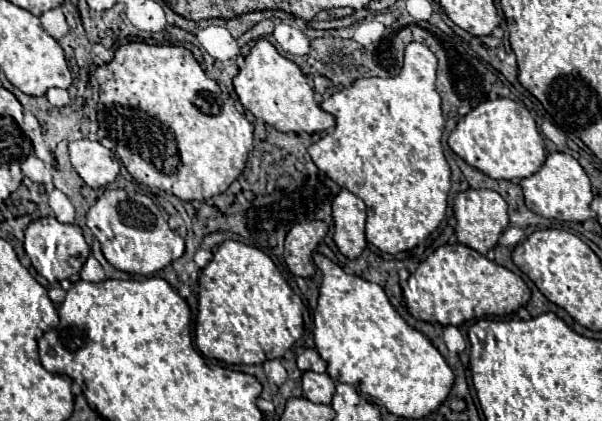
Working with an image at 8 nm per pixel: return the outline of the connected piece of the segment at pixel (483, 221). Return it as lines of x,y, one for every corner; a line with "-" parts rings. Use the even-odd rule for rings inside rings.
468,189
458,193
454,199
454,215
456,215
458,241
482,255
486,255
490,249
496,247
502,231
508,227
508,205
492,189

